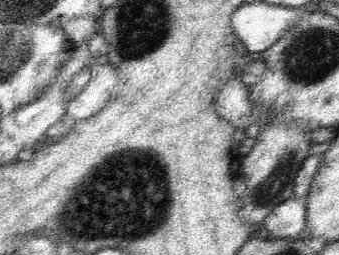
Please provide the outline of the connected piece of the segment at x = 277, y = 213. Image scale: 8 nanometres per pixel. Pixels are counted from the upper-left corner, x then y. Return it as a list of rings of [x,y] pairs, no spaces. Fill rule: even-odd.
[[[286,199],[269,212],[264,224],[272,238],[301,237],[306,225],[306,199]]]

